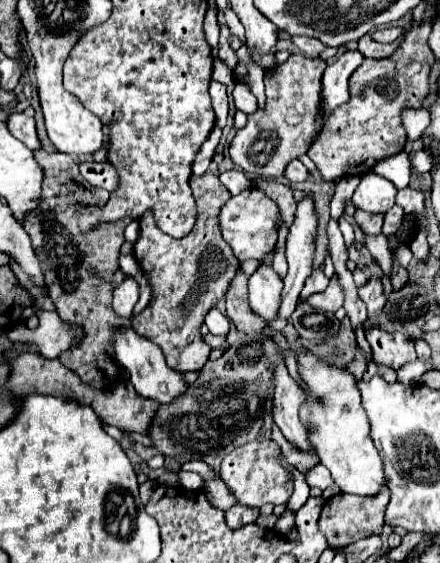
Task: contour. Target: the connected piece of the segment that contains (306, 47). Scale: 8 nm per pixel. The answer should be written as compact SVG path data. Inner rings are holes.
M291 37L291 41L307 57L319 57L319 53L325 51L325 45L319 39L311 39L311 37Z

